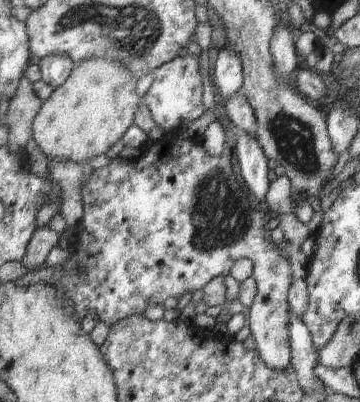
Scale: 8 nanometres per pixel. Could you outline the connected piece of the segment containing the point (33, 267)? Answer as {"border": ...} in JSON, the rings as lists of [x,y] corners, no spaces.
{"border":[[[47,224],[37,228],[29,241],[27,255],[21,264],[30,272],[37,271],[38,268],[42,269],[47,255],[57,245],[59,237],[60,234],[55,233],[51,227],[47,227]]]}

